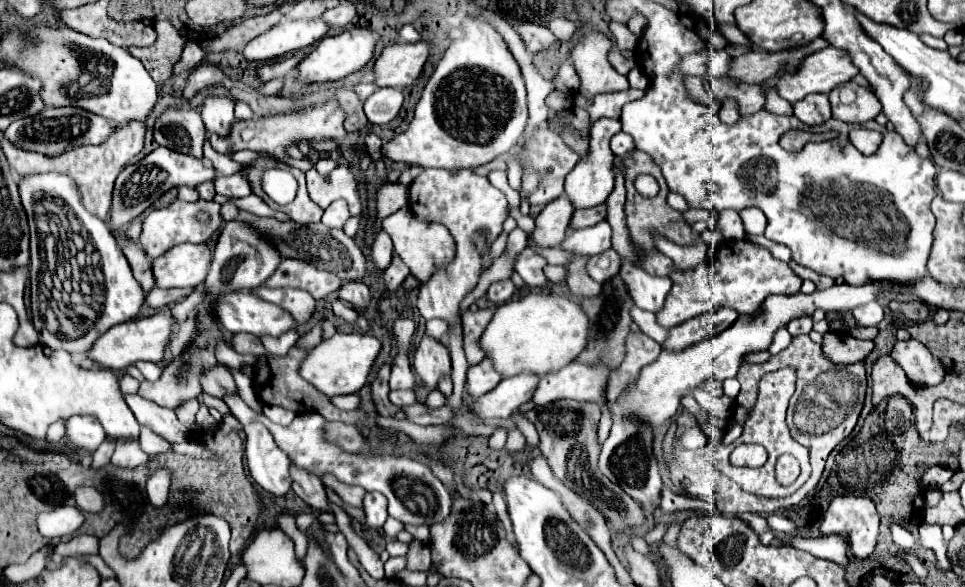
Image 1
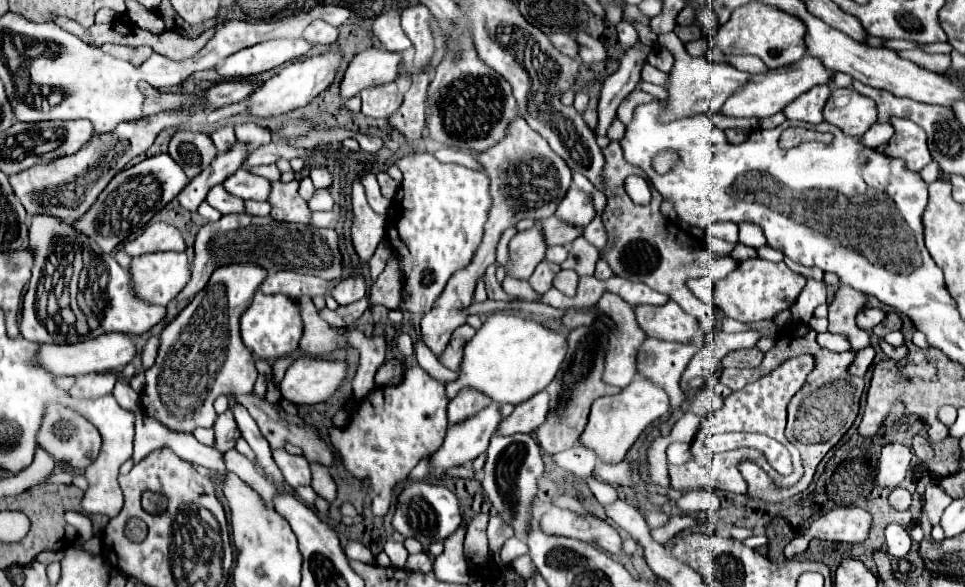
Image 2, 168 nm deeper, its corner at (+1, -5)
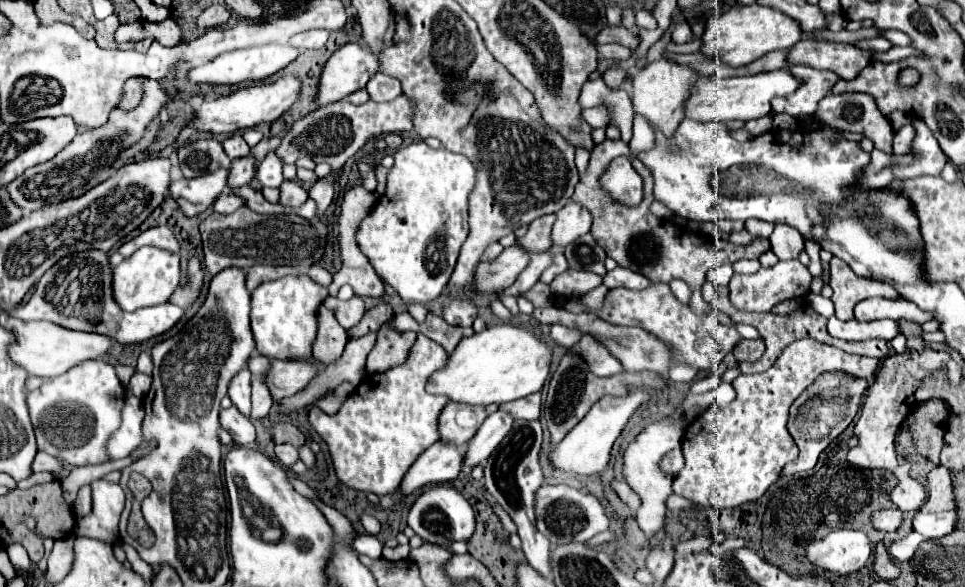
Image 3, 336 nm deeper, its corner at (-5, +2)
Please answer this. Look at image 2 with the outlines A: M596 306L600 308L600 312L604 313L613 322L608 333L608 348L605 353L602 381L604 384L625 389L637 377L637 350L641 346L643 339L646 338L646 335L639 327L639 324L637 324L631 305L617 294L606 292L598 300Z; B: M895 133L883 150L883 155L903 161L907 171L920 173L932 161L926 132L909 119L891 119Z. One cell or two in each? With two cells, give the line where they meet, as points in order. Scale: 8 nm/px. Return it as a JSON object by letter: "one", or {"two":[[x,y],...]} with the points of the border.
{"A":"one","B":"one"}

